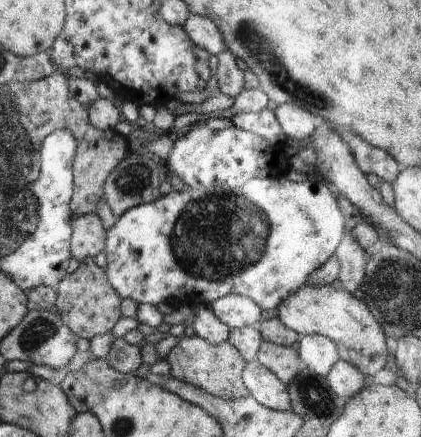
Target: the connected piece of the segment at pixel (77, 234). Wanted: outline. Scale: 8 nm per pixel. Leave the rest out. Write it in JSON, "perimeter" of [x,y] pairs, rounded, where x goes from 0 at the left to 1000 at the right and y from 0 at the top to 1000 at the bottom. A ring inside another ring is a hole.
{"perimeter":[[[204,490],[176,503],[173,581],[188,600],[228,588],[247,565],[254,533],[233,490]]]}

